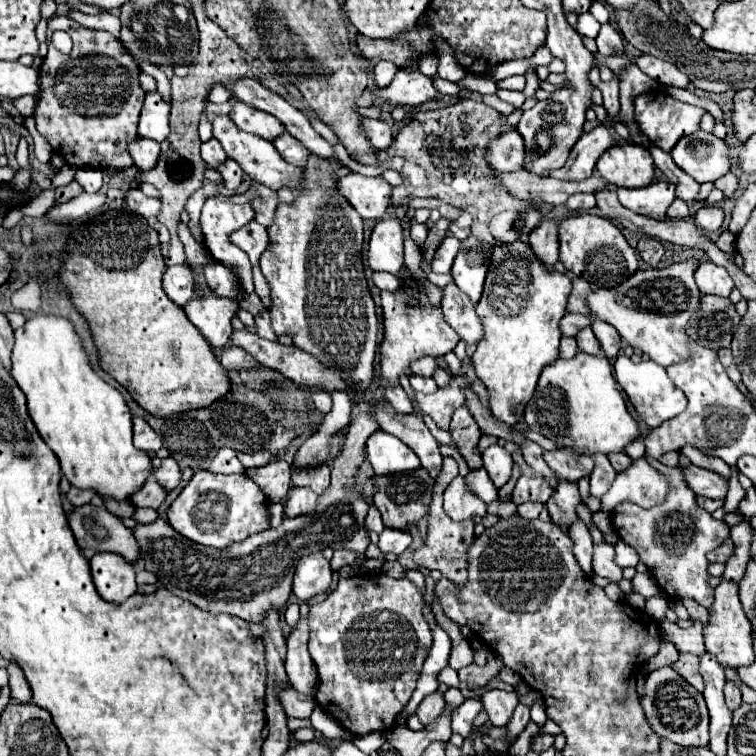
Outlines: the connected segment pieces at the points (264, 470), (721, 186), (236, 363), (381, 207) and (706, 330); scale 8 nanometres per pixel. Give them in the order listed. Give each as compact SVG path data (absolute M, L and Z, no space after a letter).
M274 459L264 467L246 469L246 475L250 479L254 479L258 483L258 487L262 487L262 491L266 493L266 497L272 503L280 503L288 495L292 467L286 461Z
M731 171L714 182L715 187L723 192L725 198L732 197L738 184L738 178Z
M228 347L220 355L220 363L230 371L230 369L256 369L256 361L250 353L246 353L240 347Z
M350 173L348 177L340 177L338 189L362 219L382 219L390 207L392 185L382 177L364 177Z
M702 295L702 307L688 325L688 335L698 345L708 349L722 349L730 347L732 335L740 323L740 315L730 299L716 297L716 295Z

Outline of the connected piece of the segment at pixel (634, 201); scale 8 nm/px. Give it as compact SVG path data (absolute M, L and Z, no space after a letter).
M654 181L646 187L638 187L638 189L620 187L618 199L626 209L630 209L634 213L664 221L666 209L676 199L676 185L670 181Z

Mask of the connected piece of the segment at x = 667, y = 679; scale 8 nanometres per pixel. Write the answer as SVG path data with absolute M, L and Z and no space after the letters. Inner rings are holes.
M672 667L656 669L646 677L640 705L646 713L648 723L660 737L672 743L680 743L684 747L704 747L708 743L710 717L708 717L704 697L682 675L672 671Z

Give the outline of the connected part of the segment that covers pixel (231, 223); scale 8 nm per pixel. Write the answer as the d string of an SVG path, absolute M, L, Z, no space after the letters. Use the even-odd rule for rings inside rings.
M206 199L204 209L202 209L202 215L200 215L200 229L202 229L202 235L204 235L204 245L206 245L206 249L208 249L210 255L212 255L216 261L220 261L222 265L226 265L226 267L230 267L230 265L238 267L240 277L242 277L242 283L244 283L244 289L246 289L248 293L254 291L254 283L252 283L252 263L248 261L248 255L242 253L242 251L240 251L240 255L242 255L244 261L238 259L238 247L228 241L228 235L230 235L232 231L244 227L244 225L250 223L252 219L254 219L254 211L252 211L250 203L232 205L232 203L222 203L222 201L216 201L216 199ZM232 251L236 251L236 257L232 255Z

